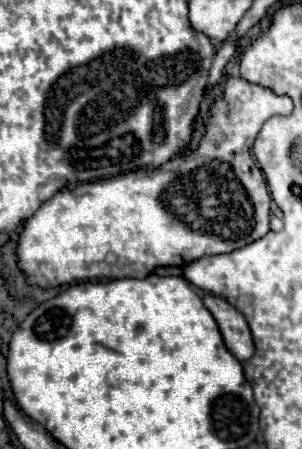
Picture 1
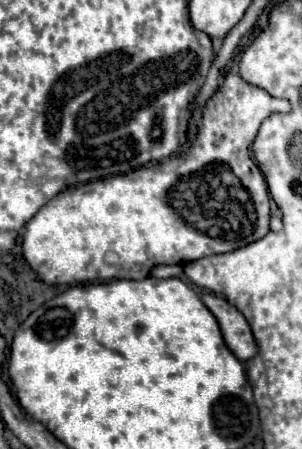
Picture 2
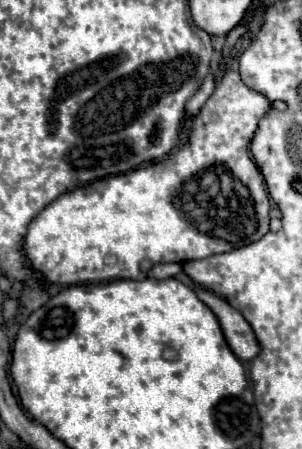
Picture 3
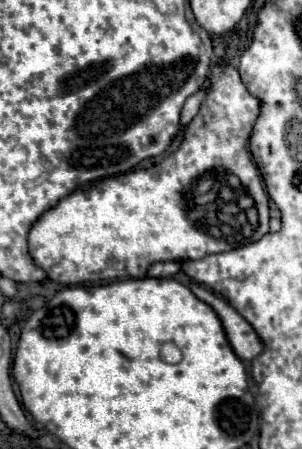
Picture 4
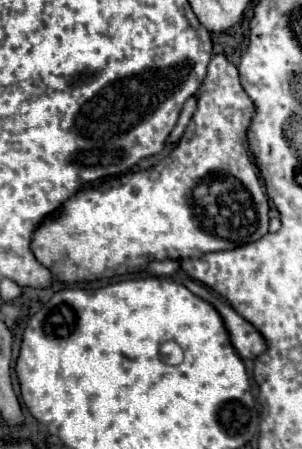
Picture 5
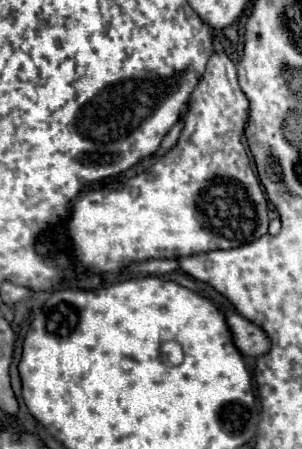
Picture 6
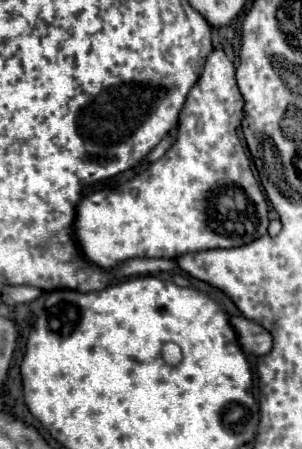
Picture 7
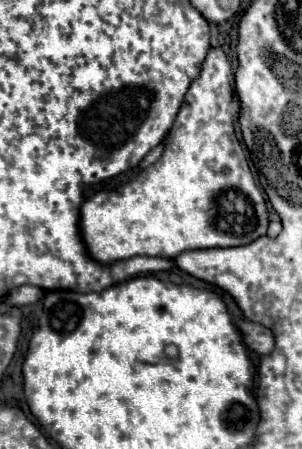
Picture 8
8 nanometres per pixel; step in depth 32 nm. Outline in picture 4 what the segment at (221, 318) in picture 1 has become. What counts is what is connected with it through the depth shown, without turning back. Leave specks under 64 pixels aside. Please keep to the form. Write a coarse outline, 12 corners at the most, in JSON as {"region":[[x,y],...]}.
{"region":[[196,282],[190,290],[220,316],[240,360],[262,352],[254,328],[226,300]]}

